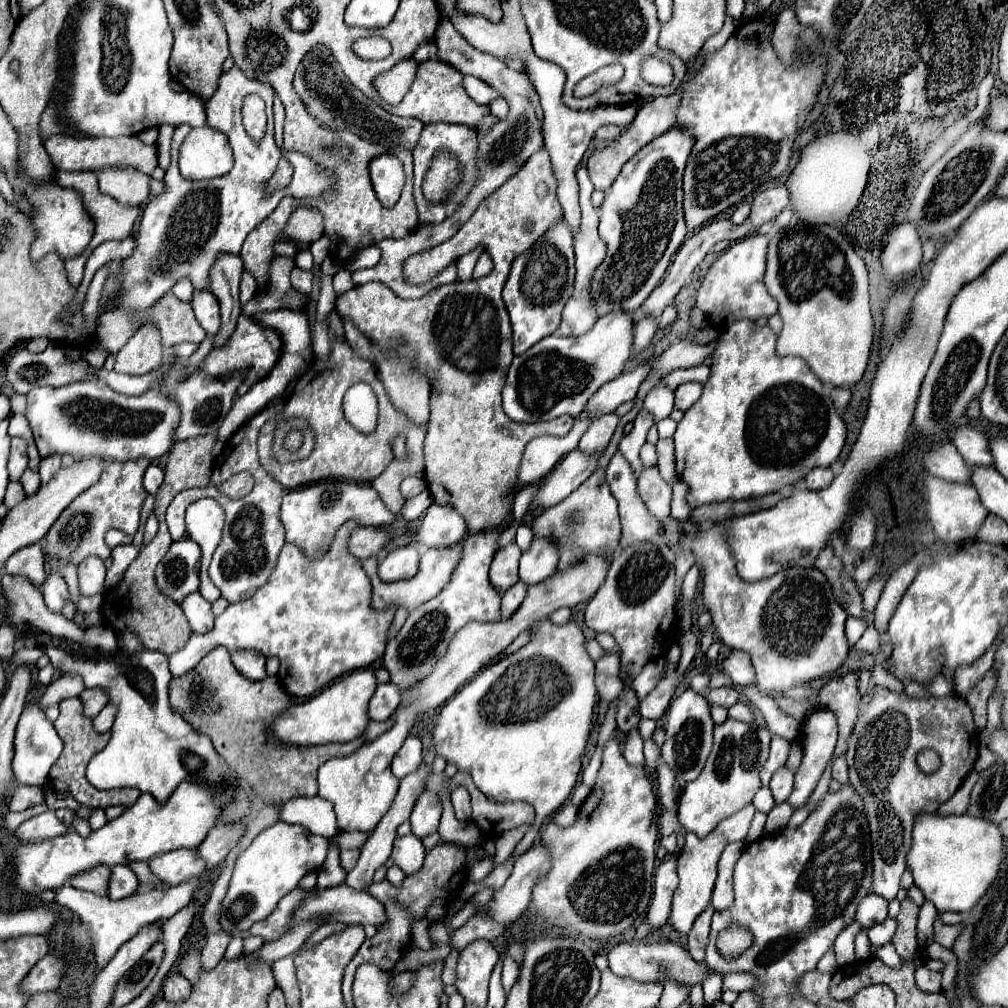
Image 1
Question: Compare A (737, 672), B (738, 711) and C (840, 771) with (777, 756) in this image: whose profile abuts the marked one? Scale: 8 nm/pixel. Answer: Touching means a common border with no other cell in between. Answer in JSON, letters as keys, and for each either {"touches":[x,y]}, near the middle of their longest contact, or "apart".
{"A":"apart","B":"apart","C":"apart"}

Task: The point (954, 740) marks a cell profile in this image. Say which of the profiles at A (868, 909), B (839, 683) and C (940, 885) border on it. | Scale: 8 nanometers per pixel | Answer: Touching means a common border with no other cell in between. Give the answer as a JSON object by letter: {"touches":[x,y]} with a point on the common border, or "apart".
{"A":{"touches":[879,895]},"B":{"touches":[850,734]},"C":{"touches":[911,834]}}

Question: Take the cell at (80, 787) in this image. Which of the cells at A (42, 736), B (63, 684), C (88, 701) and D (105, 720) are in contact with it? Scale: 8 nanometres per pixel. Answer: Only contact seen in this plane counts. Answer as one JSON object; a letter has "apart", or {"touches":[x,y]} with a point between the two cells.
{"A":{"touches":[60,753]},"B":{"touches":[68,698]},"C":{"touches":[82,710]},"D":{"touches":[96,731]}}

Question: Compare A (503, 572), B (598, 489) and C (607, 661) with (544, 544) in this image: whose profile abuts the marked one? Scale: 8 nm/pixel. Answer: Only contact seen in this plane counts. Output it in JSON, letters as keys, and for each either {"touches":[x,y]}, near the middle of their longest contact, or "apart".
{"A":{"touches":[518,565]},"B":{"touches":[555,543]},"C":"apart"}

